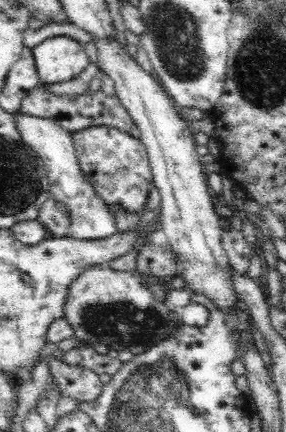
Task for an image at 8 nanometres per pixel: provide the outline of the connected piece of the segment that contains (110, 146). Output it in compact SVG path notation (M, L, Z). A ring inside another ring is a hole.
M107 126L86 127L72 132L71 137L82 173L105 203L111 208L120 206L127 211L139 211L145 207L148 185L154 179L148 153L141 139Z

